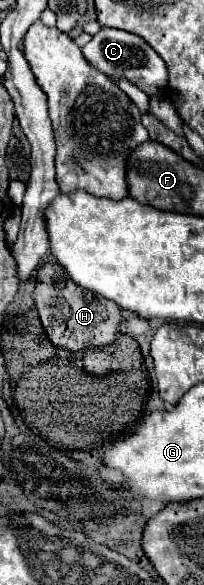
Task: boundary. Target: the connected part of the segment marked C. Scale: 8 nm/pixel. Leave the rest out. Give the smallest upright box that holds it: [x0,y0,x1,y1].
[83,28,169,94]

